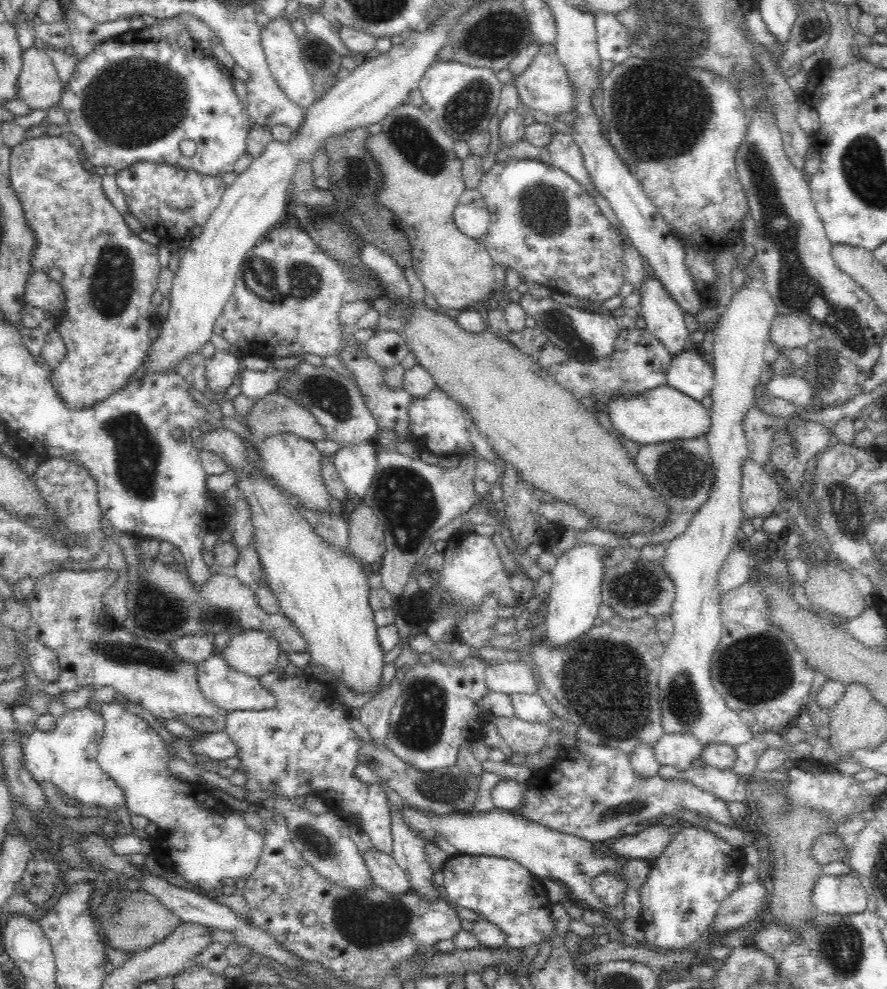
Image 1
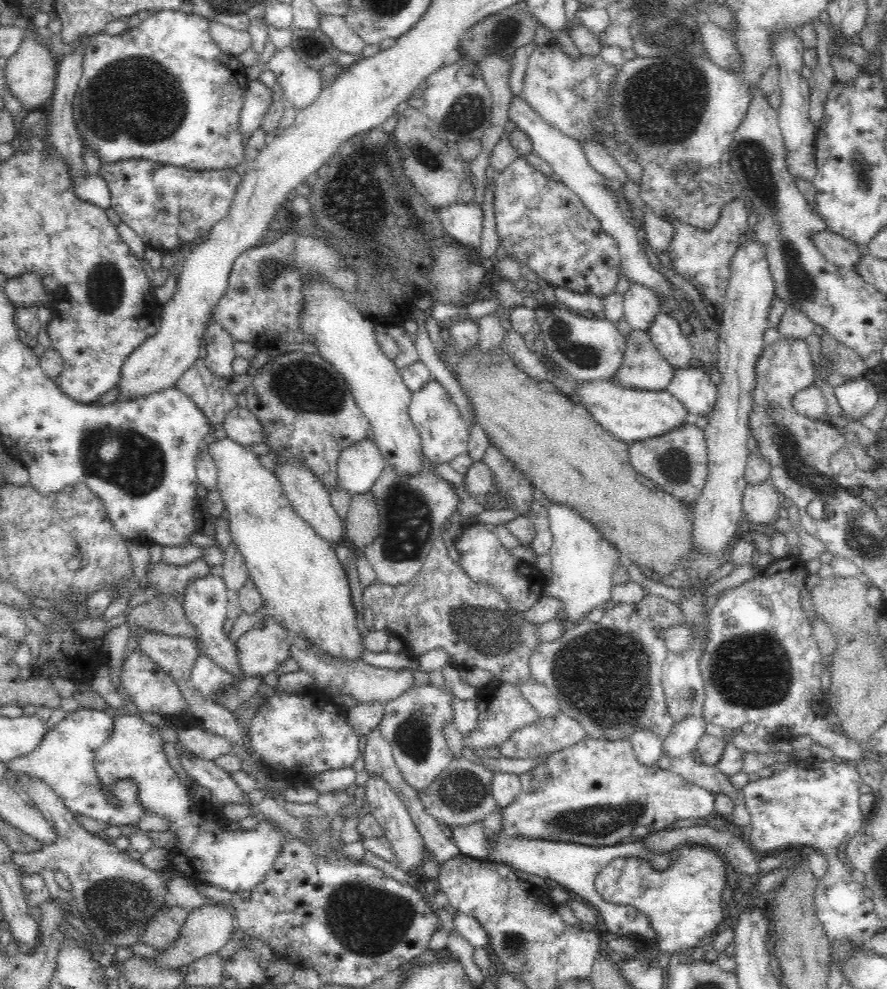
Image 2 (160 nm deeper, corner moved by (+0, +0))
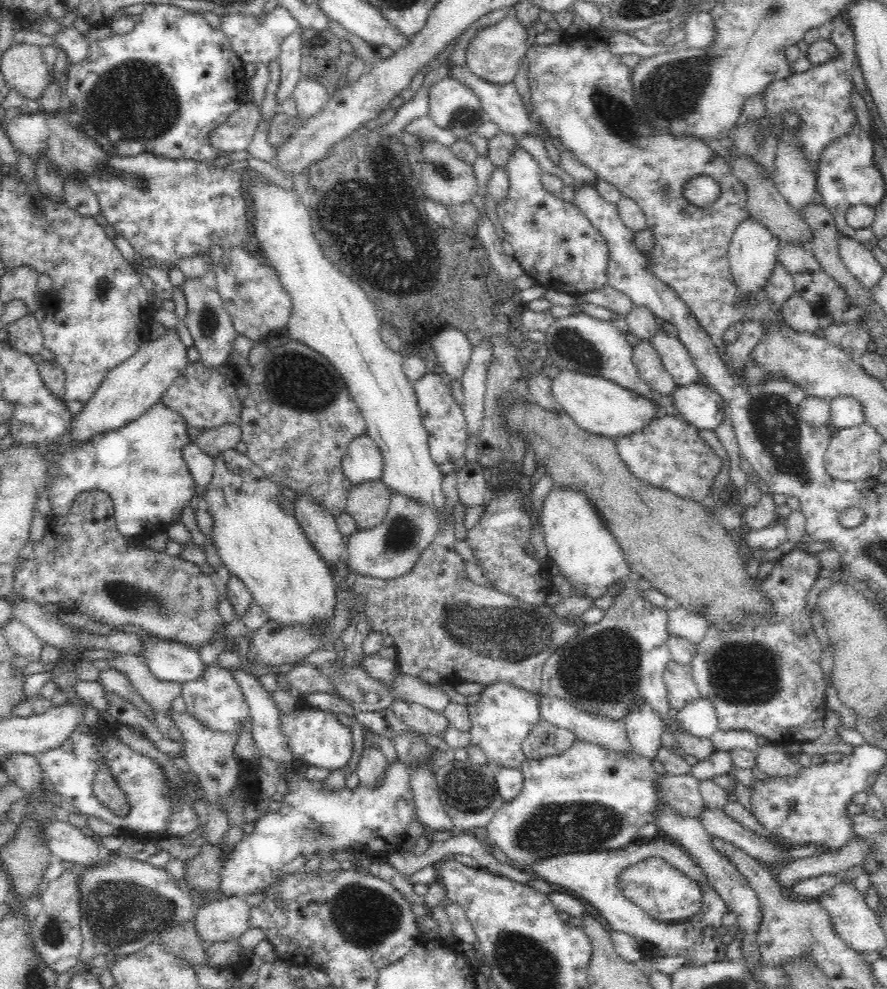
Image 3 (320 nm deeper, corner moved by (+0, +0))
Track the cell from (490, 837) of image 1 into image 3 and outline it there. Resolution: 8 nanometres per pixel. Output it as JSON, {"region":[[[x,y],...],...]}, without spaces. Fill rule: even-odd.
{"region":[[[652,838],[647,844],[640,844],[635,841],[614,850],[573,852],[546,857],[545,859],[538,859],[531,867],[533,868],[533,875],[536,877],[547,881],[549,884],[564,886],[564,888],[572,890],[574,894],[582,896],[584,900],[588,900],[590,904],[594,904],[610,924],[611,930],[626,932],[638,941],[648,942],[648,944],[656,946],[663,952],[663,957],[686,957],[688,959],[686,967],[702,966],[710,962],[727,959],[728,938],[724,934],[722,918],[730,910],[716,889],[709,885],[702,869],[678,843],[662,838],[658,840]],[[652,857],[664,859],[682,874],[698,881],[698,885],[702,889],[702,902],[700,902],[700,910],[694,916],[684,918],[680,922],[666,924],[663,920],[652,918],[642,908],[636,906],[632,900],[624,896],[619,887],[619,882],[617,882],[620,873],[629,866],[637,865],[642,860]]]}

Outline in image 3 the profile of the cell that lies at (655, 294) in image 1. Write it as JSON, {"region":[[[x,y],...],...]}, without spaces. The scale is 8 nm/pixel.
{"region":[[[658,329],[651,343],[676,387],[690,386],[702,381],[696,362],[674,334]]]}

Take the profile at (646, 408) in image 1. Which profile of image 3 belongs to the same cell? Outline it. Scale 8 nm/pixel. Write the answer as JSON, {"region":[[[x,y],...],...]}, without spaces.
{"region":[[[560,369],[554,371],[552,379],[552,395],[558,401],[562,412],[572,417],[578,428],[590,434],[614,438],[628,436],[636,430],[642,430],[644,424],[663,414],[660,407],[656,407],[646,397],[638,396],[632,391],[618,386],[618,384],[602,376],[590,376],[575,370]]]}

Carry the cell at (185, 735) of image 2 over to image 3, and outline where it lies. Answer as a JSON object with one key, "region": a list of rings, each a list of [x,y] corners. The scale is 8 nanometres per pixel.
{"region":[[[116,653],[112,658],[106,659],[105,668],[124,673],[132,687],[152,708],[155,725],[162,736],[180,742],[180,729],[174,726],[168,708],[171,708],[172,700],[181,694],[183,683],[158,680],[144,660],[136,654]]]}

